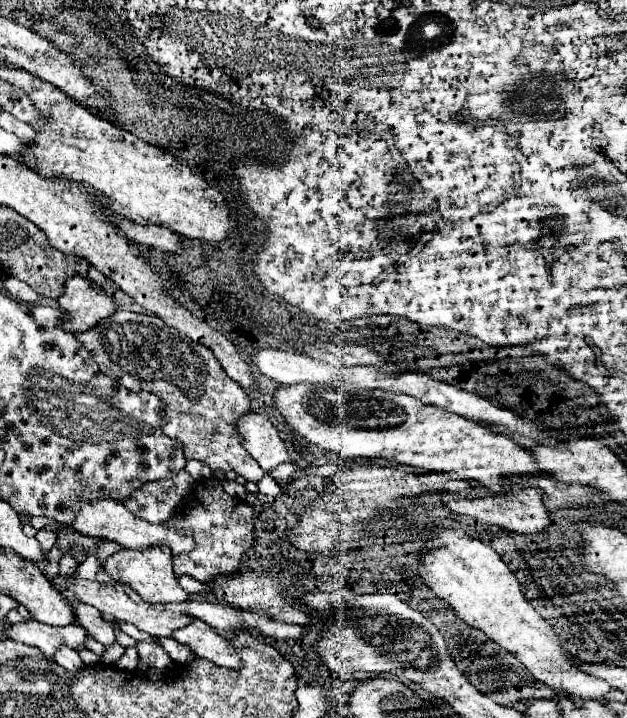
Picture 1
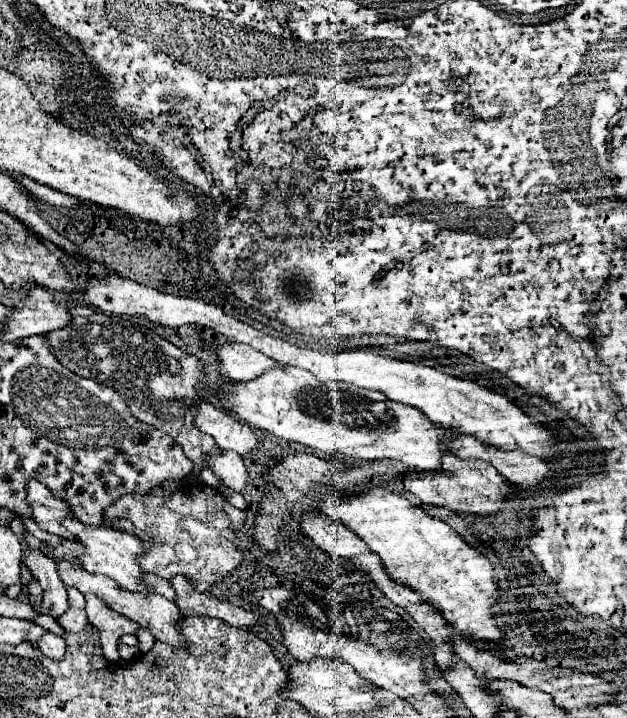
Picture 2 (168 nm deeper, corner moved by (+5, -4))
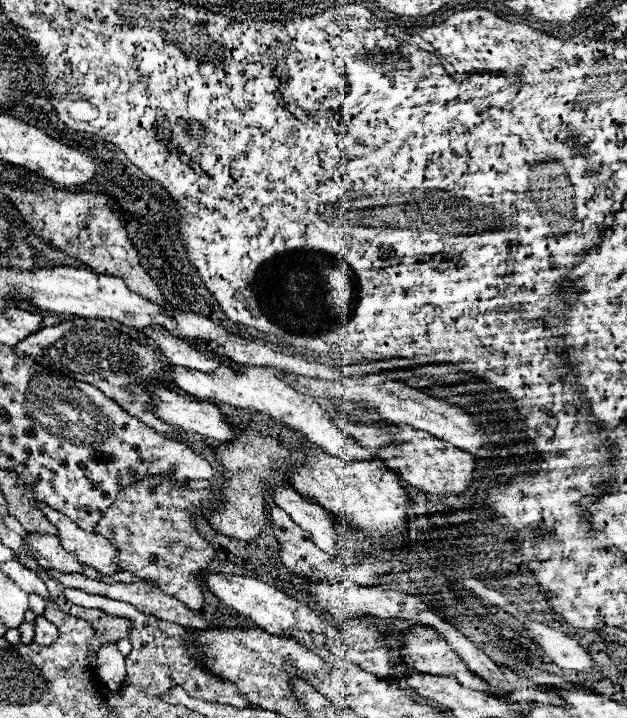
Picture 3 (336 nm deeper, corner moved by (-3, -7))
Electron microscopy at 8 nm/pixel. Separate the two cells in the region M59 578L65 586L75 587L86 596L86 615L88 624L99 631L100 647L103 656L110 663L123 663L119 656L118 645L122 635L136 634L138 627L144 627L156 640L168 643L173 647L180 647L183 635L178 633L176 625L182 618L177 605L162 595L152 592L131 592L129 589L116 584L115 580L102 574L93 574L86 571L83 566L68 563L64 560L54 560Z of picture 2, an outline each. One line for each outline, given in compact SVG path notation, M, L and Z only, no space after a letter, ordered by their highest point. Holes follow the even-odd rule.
M54 560L54 562L57 573L59 573L59 578L65 586L75 587L75 589L78 589L84 596L92 595L98 597L100 602L105 603L105 605L113 609L113 611L135 621L140 627L144 627L145 630L153 634L156 640L168 643L168 645L176 648L182 645L183 635L178 633L176 627L182 616L173 601L169 601L169 599L155 592L150 594L131 592L129 589L125 589L121 587L121 585L116 584L115 580L111 580L111 578L102 574L89 573L83 566L75 565L73 562L68 563L64 560Z
M92 595L86 596L86 615L88 624L99 631L99 644L102 647L103 656L110 663L123 663L117 651L119 640L126 633L136 634L140 625L113 611L105 603L100 602L98 597Z

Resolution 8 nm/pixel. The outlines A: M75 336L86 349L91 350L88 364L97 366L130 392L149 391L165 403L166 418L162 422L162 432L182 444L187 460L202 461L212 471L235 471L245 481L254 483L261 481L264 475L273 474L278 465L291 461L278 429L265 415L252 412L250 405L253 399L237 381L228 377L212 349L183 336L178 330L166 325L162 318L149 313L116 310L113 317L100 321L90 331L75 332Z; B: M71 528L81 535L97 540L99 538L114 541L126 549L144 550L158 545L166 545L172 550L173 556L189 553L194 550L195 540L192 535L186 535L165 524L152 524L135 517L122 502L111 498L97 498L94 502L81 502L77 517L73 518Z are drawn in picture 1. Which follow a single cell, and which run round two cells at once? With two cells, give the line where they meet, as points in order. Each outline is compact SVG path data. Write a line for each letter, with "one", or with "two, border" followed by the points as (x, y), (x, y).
A: two, border (251, 412), (246, 413), (237, 422), (235, 427), (243, 447), (266, 474)
B: one

